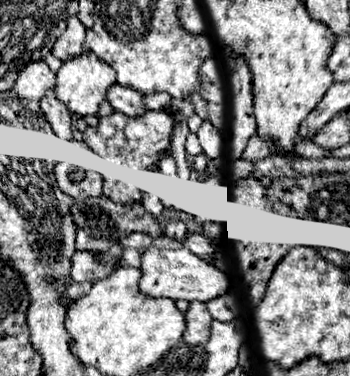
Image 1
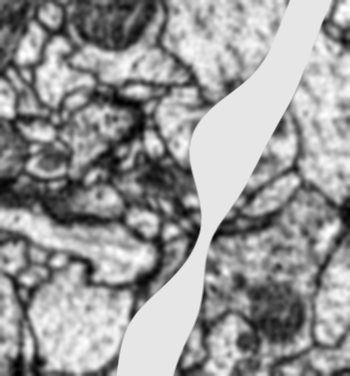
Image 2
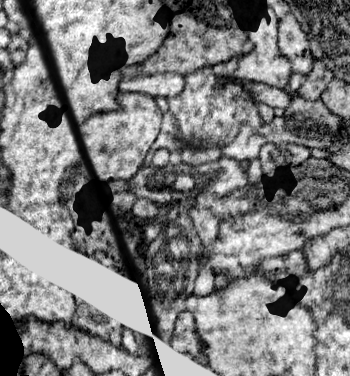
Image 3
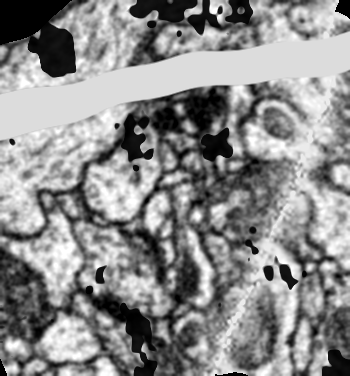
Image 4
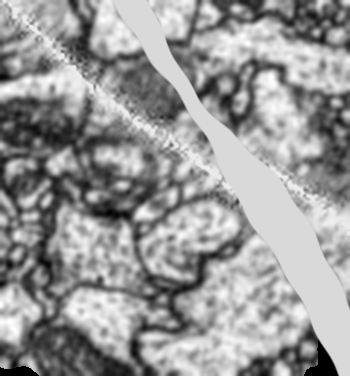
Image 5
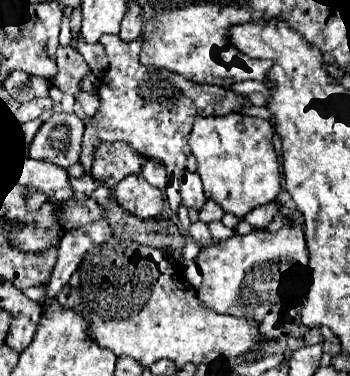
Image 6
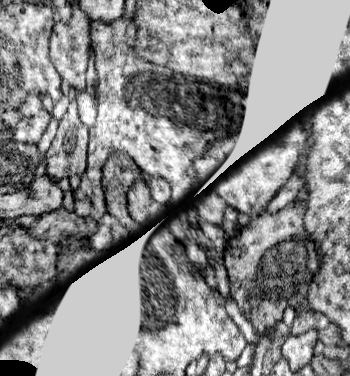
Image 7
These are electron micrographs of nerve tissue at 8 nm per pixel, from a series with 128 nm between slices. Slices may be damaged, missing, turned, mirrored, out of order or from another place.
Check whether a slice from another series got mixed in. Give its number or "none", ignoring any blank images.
none

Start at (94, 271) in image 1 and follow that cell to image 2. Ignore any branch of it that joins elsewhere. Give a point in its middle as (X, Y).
(13, 255)

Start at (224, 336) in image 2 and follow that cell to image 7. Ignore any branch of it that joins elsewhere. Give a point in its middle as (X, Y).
(271, 264)

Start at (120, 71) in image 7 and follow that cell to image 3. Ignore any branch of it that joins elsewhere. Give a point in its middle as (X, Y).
(209, 110)

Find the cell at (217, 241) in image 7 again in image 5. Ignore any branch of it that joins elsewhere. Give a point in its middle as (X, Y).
(182, 172)

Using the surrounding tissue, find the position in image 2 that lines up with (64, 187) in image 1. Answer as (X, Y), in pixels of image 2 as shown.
(31, 179)

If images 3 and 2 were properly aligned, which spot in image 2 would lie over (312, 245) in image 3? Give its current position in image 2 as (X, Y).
(4, 247)

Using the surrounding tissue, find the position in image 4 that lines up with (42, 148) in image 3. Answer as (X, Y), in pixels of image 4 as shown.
(90, 51)

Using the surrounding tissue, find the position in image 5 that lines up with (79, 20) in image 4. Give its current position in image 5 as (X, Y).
(345, 263)

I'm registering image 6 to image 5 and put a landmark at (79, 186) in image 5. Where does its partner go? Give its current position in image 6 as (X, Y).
(107, 167)

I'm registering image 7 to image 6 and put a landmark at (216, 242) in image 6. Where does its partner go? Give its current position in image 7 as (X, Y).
(228, 240)

